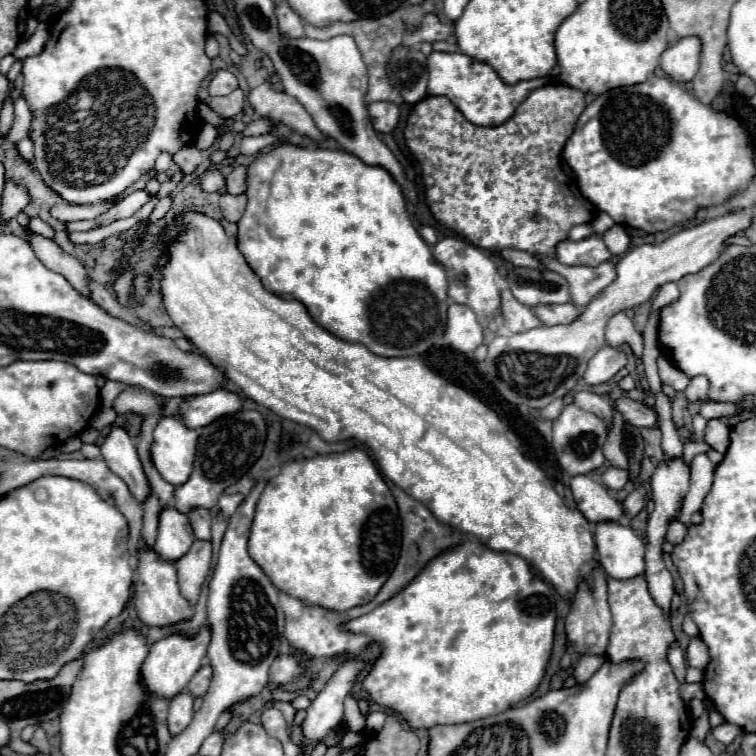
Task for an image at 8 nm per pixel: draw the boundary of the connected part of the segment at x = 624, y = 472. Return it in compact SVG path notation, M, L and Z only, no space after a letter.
M608 465L606 471L604 471L604 475L602 475L602 479L604 479L604 485L608 489L620 491L626 485L626 481L628 481L628 469L620 469L620 467Z

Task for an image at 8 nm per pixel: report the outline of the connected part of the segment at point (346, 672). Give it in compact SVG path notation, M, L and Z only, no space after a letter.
M352 659L338 667L338 671L332 675L332 679L326 683L326 687L318 693L318 697L306 711L308 715L302 725L306 743L320 741L326 733L342 723L344 697L352 693L354 683L366 673L366 667L368 663L362 659Z

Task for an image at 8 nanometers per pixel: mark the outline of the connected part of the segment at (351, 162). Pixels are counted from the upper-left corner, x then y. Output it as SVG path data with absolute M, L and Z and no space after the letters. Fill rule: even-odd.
M282 143L280 147L276 147L268 153L260 153L248 165L246 185L248 185L248 189L246 189L248 203L246 203L246 211L242 213L242 217L238 221L238 235L236 235L238 249L244 255L250 269L254 269L254 273L260 277L262 285L268 291L272 291L284 299L302 301L306 305L308 313L314 317L314 321L318 321L318 325L322 325L326 331L330 331L336 337L342 337L346 341L362 343L372 353L382 355L382 357L420 355L442 341L442 333L446 327L446 309L448 309L446 271L442 269L442 265L436 263L430 247L420 237L418 229L406 211L402 187L394 181L394 177L386 169L382 169L378 165L366 165L364 161L360 161L358 157L354 157L352 153L346 153L342 149L322 149L322 147L310 149L310 147L292 145L292 143Z

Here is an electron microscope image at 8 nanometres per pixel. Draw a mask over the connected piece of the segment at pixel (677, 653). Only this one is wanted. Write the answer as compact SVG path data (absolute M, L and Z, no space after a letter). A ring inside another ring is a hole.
M674 643L672 649L668 651L668 659L670 659L670 665L672 665L672 669L674 669L678 681L680 681L680 687L684 687L684 685L686 685L686 681L684 681L686 665L684 665L684 653L682 653L682 649L680 649L678 643Z

